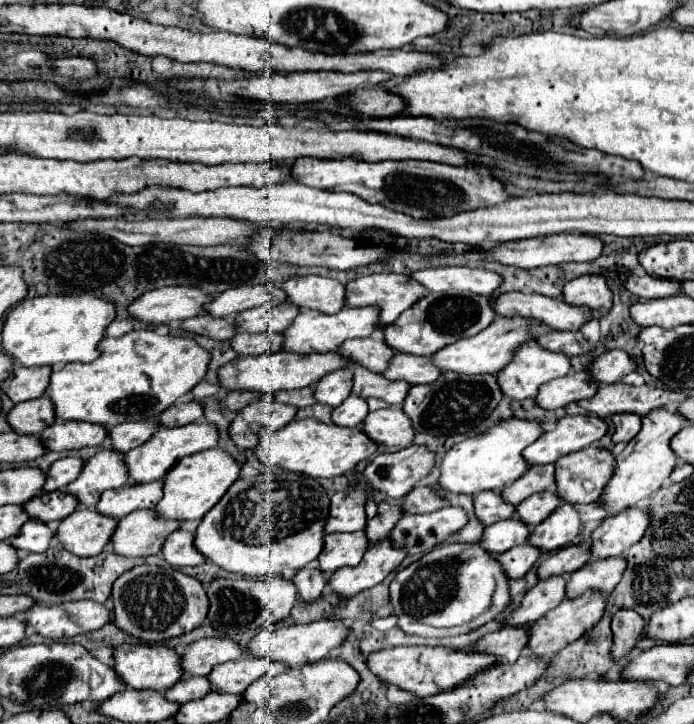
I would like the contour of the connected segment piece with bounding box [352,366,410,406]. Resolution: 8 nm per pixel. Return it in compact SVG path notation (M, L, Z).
M356 366L354 370L354 388L352 394L354 396L374 396L380 398L388 404L402 404L408 396L410 384L402 382L402 380L388 380L382 374L376 374L364 366Z

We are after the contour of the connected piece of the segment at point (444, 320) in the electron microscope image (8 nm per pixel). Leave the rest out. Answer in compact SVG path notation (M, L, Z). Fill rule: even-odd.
M450 292L450 294L426 294L416 306L404 310L400 318L384 328L384 340L394 350L418 356L432 356L444 346L460 340L462 336L474 336L492 324L496 312L492 302L474 292Z

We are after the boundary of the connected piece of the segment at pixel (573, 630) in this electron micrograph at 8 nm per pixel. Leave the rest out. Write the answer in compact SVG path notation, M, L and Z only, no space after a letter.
M586 590L582 596L576 596L574 600L564 600L560 606L552 608L544 618L540 618L540 622L532 624L532 634L528 642L532 654L542 658L550 658L558 654L562 648L576 642L592 626L596 626L604 616L604 612L606 612L606 594L600 590Z

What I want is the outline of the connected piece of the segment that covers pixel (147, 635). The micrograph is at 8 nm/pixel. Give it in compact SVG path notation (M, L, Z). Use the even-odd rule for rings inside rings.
M148 564L124 572L114 582L112 600L114 624L126 634L132 634L148 644L160 644L162 640L198 628L210 608L206 590L196 578L174 568L160 568Z

